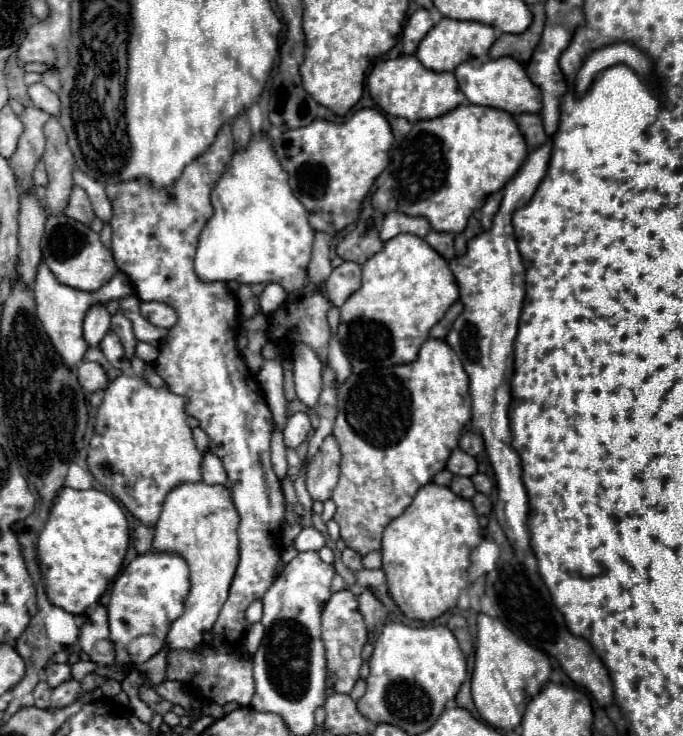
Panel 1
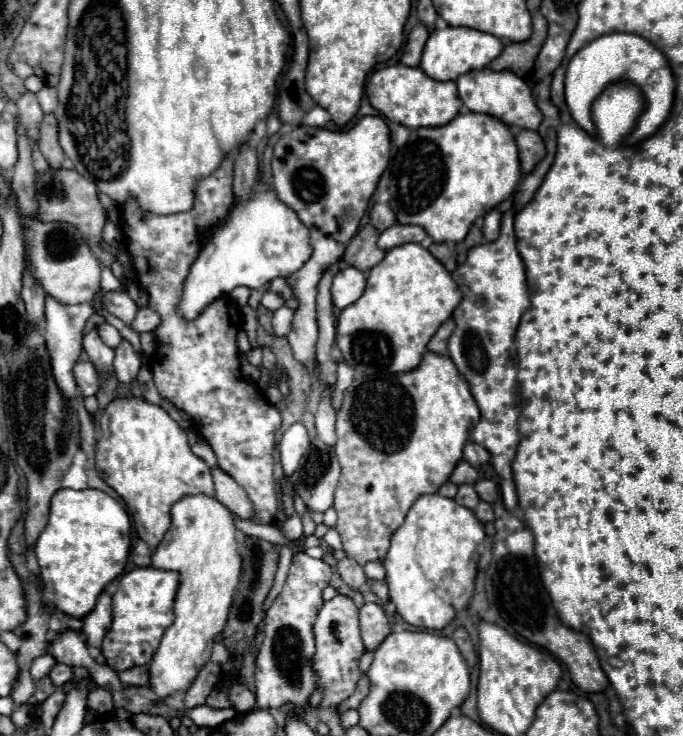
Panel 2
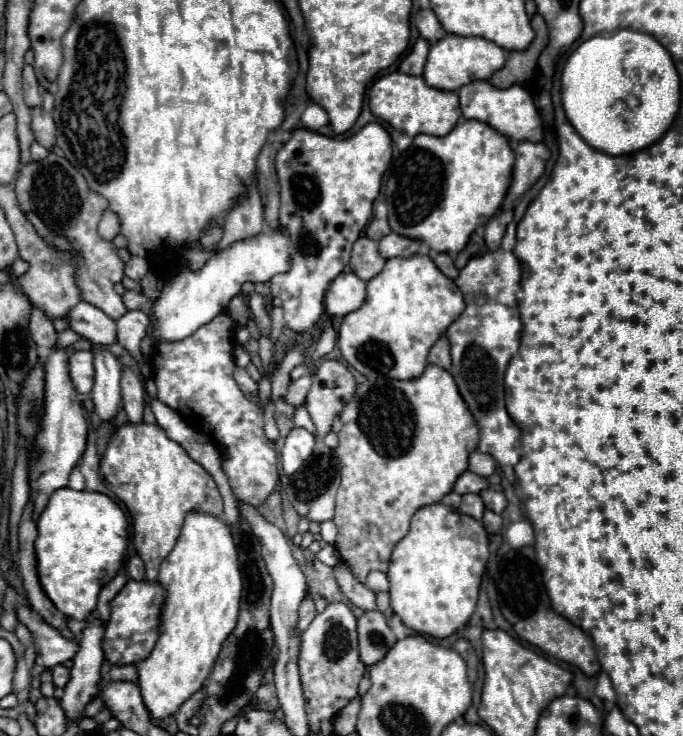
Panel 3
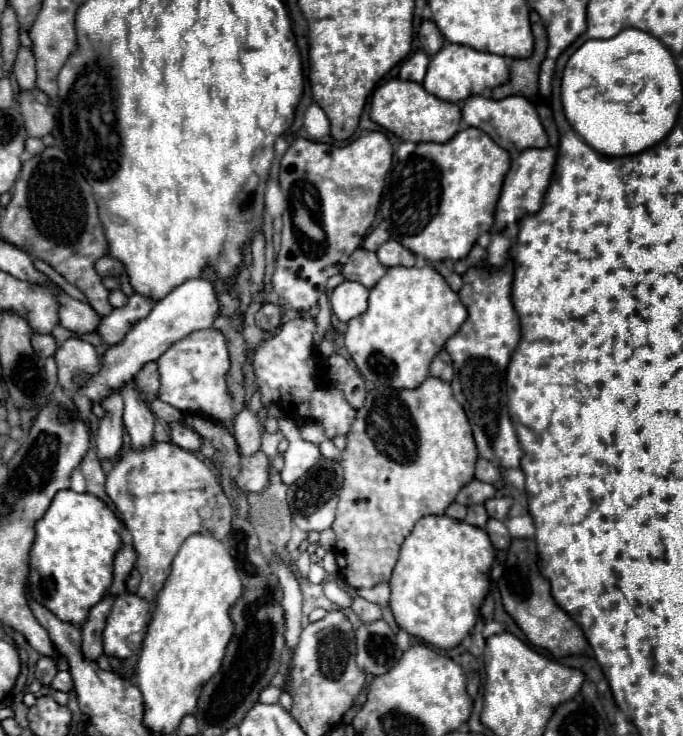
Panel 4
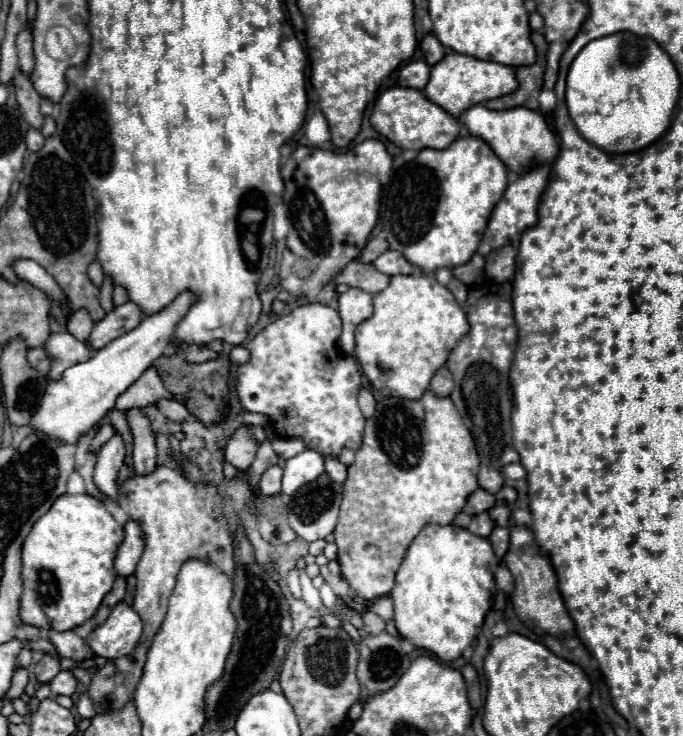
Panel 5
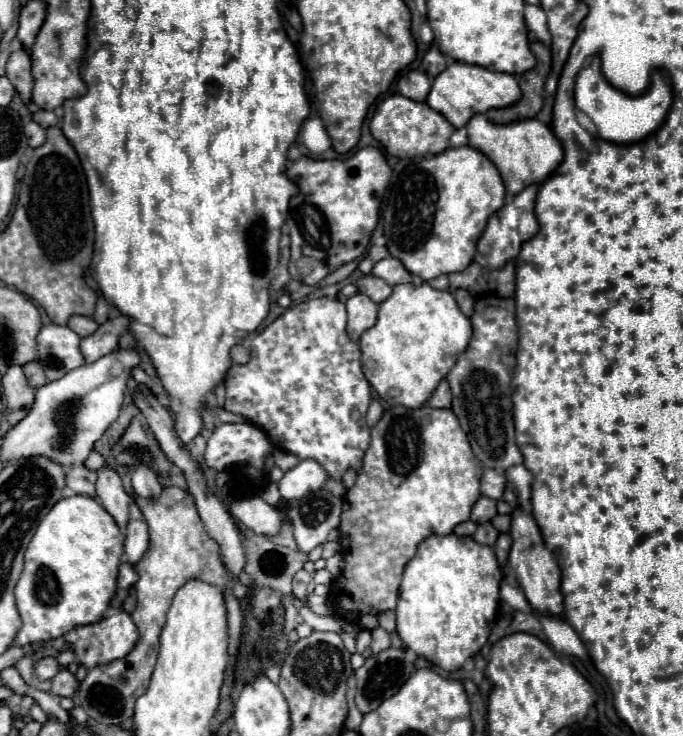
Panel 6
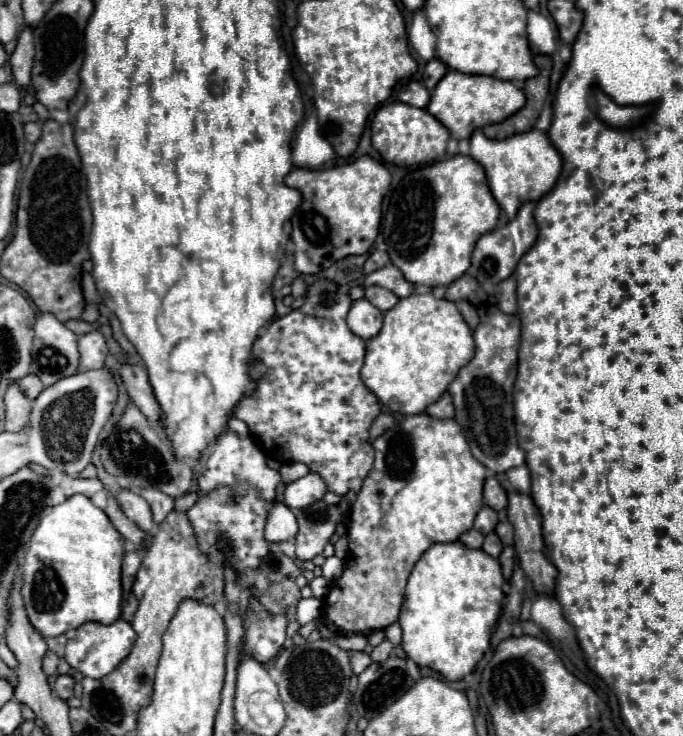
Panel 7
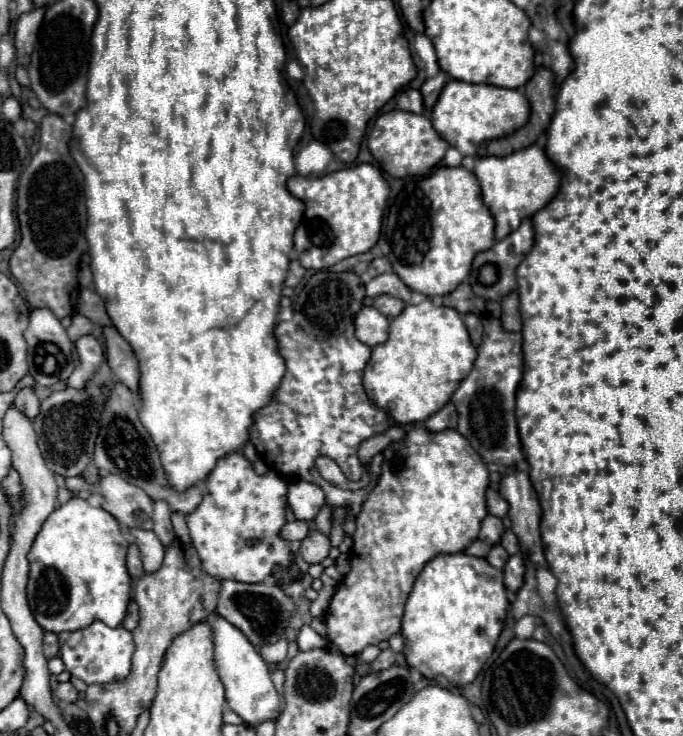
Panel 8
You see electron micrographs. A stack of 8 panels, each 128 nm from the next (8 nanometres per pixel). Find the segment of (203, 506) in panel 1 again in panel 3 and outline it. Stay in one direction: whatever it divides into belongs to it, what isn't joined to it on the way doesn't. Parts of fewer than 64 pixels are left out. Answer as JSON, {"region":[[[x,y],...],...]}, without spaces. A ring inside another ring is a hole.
{"region":[[[190,510],[176,546],[160,564],[158,582],[166,588],[160,638],[152,654],[136,668],[146,708],[154,718],[166,718],[200,690],[222,642],[236,626],[243,578],[230,526],[218,516]]]}

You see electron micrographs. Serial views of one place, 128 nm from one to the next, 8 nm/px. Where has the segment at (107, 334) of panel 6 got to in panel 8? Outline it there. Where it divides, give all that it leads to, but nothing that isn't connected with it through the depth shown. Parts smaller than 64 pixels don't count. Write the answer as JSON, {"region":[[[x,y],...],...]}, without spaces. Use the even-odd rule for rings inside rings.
{"region":[[[82,336],[78,338],[76,342],[76,352],[78,352],[78,358],[80,358],[80,364],[74,368],[72,376],[68,378],[68,386],[72,388],[82,388],[86,386],[92,376],[98,372],[102,360],[104,360],[104,348],[102,344],[92,336]]]}

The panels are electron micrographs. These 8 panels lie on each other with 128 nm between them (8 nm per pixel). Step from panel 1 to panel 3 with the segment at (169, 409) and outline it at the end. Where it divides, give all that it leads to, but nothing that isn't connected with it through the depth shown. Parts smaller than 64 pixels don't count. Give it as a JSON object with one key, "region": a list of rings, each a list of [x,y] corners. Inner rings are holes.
{"region":[[[126,422],[126,424],[118,426],[112,432],[112,436],[108,440],[108,448],[106,448],[106,452],[100,460],[100,476],[104,478],[106,486],[128,508],[128,514],[132,518],[134,546],[136,546],[136,552],[140,554],[140,558],[146,564],[146,580],[156,580],[158,566],[168,556],[172,546],[176,544],[176,538],[180,534],[180,526],[184,522],[184,516],[190,510],[222,516],[222,498],[220,498],[218,486],[212,480],[212,476],[198,462],[194,462],[178,442],[170,440],[166,436],[164,428],[158,426],[158,424],[146,424],[146,422],[132,424],[132,422]]]}

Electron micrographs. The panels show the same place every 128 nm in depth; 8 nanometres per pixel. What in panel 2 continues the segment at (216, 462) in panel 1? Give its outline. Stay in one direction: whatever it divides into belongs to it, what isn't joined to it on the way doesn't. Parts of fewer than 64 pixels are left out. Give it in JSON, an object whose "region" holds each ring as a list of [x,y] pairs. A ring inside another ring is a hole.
{"region":[[[212,468],[212,480],[216,488],[216,500],[220,500],[224,506],[228,506],[230,512],[238,514],[240,518],[252,518],[252,504],[232,476],[224,474],[220,468]]]}

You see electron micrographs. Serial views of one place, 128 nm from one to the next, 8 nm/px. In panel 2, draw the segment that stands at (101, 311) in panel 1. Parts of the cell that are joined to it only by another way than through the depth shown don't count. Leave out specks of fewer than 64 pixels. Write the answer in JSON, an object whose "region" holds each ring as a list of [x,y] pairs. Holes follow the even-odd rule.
{"region":[[[92,328],[92,330],[84,336],[84,350],[86,350],[86,354],[90,356],[90,362],[92,362],[104,376],[108,376],[110,370],[112,370],[112,362],[114,362],[114,350],[100,340],[96,328]]]}

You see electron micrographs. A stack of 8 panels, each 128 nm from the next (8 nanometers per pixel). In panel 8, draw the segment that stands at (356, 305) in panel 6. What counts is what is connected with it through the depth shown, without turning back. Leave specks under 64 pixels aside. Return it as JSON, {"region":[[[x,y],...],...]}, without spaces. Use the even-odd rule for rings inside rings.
{"region":[[[364,306],[356,314],[354,328],[356,328],[356,338],[368,344],[370,348],[384,342],[384,338],[388,338],[388,318],[372,306]]]}

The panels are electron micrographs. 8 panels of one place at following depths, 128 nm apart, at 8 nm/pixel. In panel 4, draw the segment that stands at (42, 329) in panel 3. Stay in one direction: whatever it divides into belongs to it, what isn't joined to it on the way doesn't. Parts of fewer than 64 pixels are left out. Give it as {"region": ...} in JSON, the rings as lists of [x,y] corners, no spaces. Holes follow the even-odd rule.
{"region":[[[34,332],[32,334],[32,346],[34,346],[34,352],[36,356],[40,358],[48,358],[56,352],[56,340],[52,334],[38,334]]]}

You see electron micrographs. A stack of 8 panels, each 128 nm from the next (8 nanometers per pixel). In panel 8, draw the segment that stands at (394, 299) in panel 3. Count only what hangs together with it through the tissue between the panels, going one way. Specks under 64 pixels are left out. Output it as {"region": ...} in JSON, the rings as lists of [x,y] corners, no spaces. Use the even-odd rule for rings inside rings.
{"region":[[[430,300],[408,304],[390,320],[388,340],[372,348],[362,376],[364,388],[368,398],[398,424],[424,422],[450,400],[474,360],[476,346],[454,308],[434,306]]]}

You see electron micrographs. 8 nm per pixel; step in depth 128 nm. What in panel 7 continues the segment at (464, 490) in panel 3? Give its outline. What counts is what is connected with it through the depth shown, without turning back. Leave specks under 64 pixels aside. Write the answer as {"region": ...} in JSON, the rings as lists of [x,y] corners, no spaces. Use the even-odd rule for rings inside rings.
{"region":[[[482,506],[482,510],[476,514],[476,520],[474,520],[474,528],[482,534],[488,534],[496,528],[498,524],[498,514],[496,510],[492,510],[490,506]]]}

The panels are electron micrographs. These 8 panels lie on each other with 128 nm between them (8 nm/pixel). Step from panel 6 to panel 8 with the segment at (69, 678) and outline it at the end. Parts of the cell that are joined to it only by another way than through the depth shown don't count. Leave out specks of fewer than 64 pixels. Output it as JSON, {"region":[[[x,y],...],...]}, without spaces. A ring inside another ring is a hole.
{"region":[[[62,682],[62,684],[58,684],[58,688],[56,688],[56,698],[58,700],[62,700],[64,704],[68,704],[68,702],[76,702],[76,698],[78,698],[78,690],[70,684],[70,682]]]}

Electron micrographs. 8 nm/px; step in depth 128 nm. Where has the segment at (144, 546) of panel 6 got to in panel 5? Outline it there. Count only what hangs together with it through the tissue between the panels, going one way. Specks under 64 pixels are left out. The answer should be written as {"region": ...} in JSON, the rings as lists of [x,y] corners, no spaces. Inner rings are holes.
{"region":[[[126,522],[124,526],[124,542],[120,544],[118,552],[116,552],[116,572],[118,576],[130,576],[136,570],[136,564],[140,560],[140,554],[144,550],[144,538],[142,538],[142,530],[136,522]]]}

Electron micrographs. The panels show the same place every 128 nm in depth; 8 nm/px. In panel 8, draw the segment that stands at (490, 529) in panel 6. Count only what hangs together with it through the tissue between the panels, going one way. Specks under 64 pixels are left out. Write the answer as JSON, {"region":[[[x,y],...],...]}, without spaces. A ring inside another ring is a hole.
{"region":[[[496,544],[496,546],[492,546],[490,552],[486,554],[486,560],[488,560],[494,568],[504,568],[504,564],[506,564],[506,560],[508,560],[508,554],[506,554],[506,550],[504,550],[500,544]]]}

